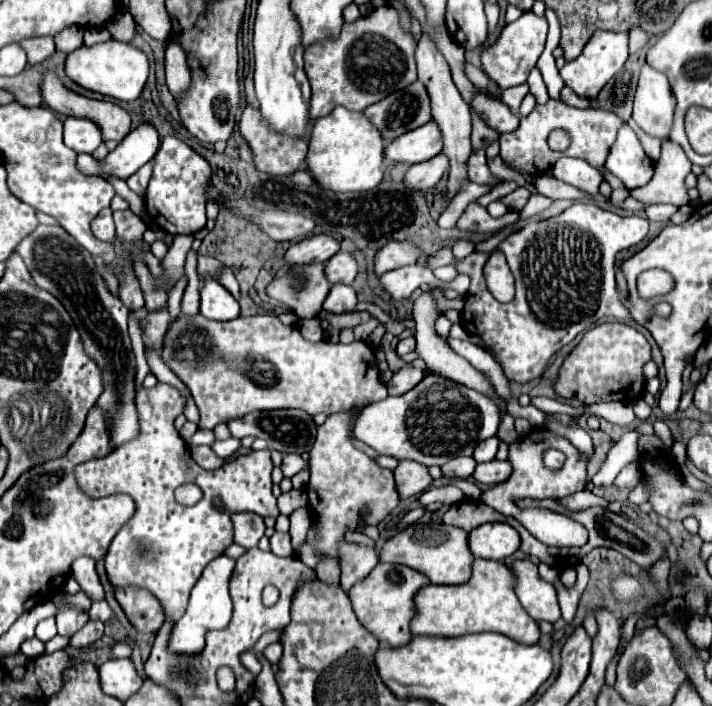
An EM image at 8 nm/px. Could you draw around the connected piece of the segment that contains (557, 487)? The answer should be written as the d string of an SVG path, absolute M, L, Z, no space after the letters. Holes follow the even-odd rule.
M533 428L525 438L511 444L509 462L513 466L513 474L509 476L509 480L505 480L503 484L497 484L481 494L483 504L491 506L493 510L497 510L505 516L513 516L515 498L565 498L565 496L571 496L571 494L583 490L585 482L587 482L587 464L583 464L579 460L579 450L565 438L549 434L545 428ZM547 448L557 448L565 454L567 460L561 470L553 472L543 466L543 450L547 450Z

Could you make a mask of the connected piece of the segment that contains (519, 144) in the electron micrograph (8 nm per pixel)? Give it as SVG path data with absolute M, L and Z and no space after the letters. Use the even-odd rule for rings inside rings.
M549 100L545 106L535 106L535 110L521 118L521 124L515 132L511 134L501 134L499 138L499 146L501 146L501 158L507 160L511 166L523 168L531 174L543 174L547 172L555 160L559 160L559 156L575 156L575 158L583 158L587 160L591 166L601 168L607 160L607 154L617 138L617 130L619 124L623 124L623 120L607 110L599 110L599 108L571 108L559 100ZM553 130L565 130L571 136L571 144L565 152L553 152L547 146L547 136Z

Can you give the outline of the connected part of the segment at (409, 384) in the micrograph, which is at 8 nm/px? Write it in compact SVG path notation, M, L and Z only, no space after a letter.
M405 366L401 370L397 370L393 374L393 378L387 382L389 386L389 394L397 396L403 392L409 392L411 388L415 388L419 384L419 380L423 380L429 372L425 368L415 368L415 366Z

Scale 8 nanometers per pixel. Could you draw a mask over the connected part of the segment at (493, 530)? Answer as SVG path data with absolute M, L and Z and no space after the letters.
M503 522L483 524L469 532L469 544L475 558L505 560L521 548L519 532Z

